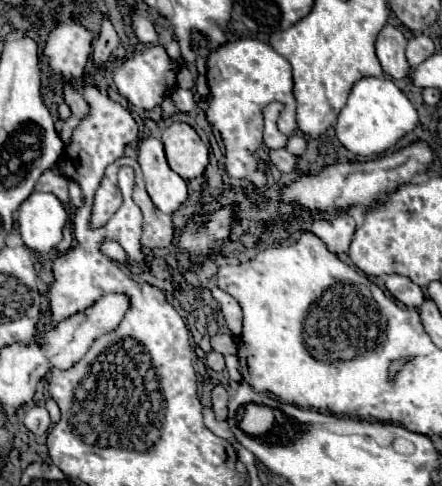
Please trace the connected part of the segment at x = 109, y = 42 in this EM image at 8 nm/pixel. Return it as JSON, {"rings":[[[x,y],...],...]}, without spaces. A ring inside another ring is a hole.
{"rings":[[[108,17],[104,21],[99,35],[93,43],[93,61],[97,67],[103,67],[110,59],[112,49],[121,46],[123,41],[115,31]]]}

